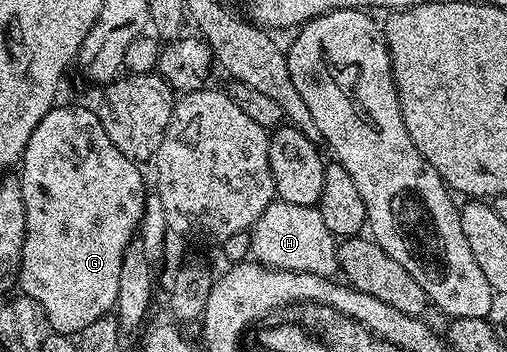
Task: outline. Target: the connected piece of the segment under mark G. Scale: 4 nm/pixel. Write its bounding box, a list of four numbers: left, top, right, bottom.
[18,105,146,335]

